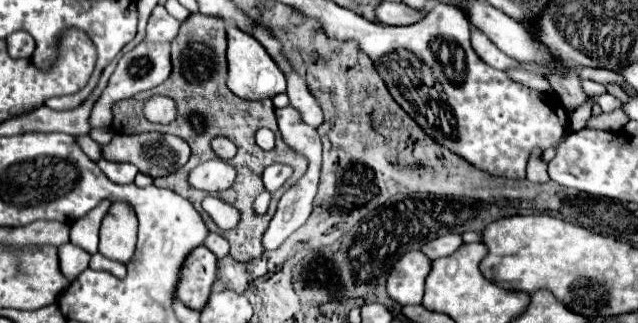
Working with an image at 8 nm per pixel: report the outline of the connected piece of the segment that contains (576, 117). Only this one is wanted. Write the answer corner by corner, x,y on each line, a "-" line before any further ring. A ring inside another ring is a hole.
589,97
584,104
569,116
569,128
572,132
582,130
585,127
588,119
591,117
594,103
593,97

